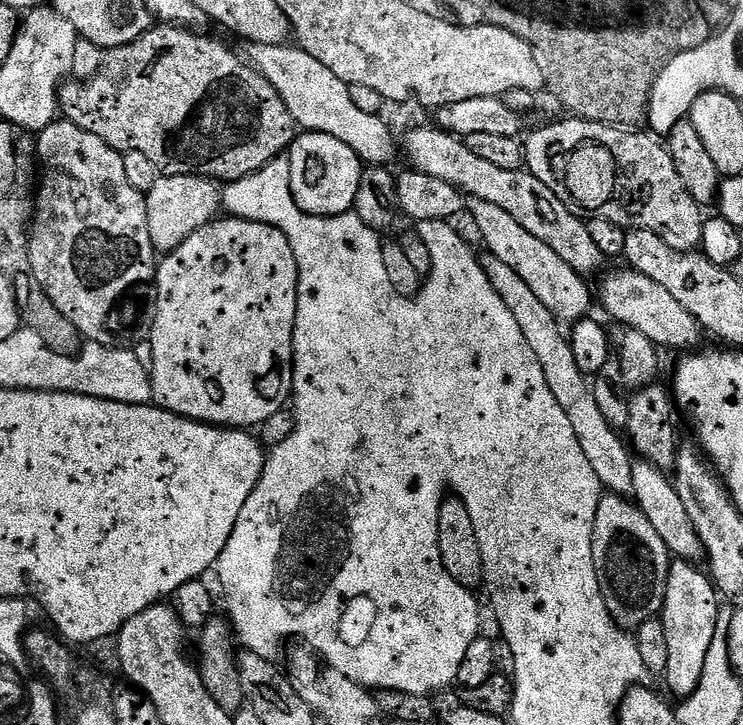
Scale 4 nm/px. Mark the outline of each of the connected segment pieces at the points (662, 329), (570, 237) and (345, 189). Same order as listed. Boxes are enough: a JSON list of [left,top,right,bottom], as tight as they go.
[[600,270,702,350],[402,127,606,274],[286,131,362,216]]

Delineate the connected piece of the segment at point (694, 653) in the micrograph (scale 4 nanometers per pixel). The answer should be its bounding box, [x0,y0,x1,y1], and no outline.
[662,560,722,698]

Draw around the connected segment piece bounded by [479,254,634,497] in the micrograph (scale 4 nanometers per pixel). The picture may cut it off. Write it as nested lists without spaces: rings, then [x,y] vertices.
[[[490,254],[481,255],[479,262],[486,278],[490,278],[490,286],[494,286],[498,298],[506,302],[506,310],[514,314],[514,322],[518,322],[526,343],[530,350],[534,350],[534,358],[538,358],[542,374],[546,374],[546,382],[550,385],[554,398],[558,398],[558,406],[562,406],[566,418],[570,418],[570,426],[574,426],[574,434],[578,434],[578,442],[582,445],[594,474],[598,474],[601,485],[609,493],[627,497],[632,491],[633,453],[622,439],[621,433],[612,428],[603,417],[602,410],[598,410],[592,384],[586,373],[578,370],[578,362],[574,362],[572,342],[565,329],[564,332],[560,329],[563,328],[561,321],[550,310],[546,310],[545,304],[534,294],[534,290],[530,290],[530,286],[526,286],[526,282],[522,282],[522,278],[514,274],[510,266],[506,266],[506,262],[498,262],[498,258]]]

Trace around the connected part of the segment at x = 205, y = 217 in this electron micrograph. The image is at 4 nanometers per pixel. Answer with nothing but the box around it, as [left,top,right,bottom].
[146,175,222,254]

